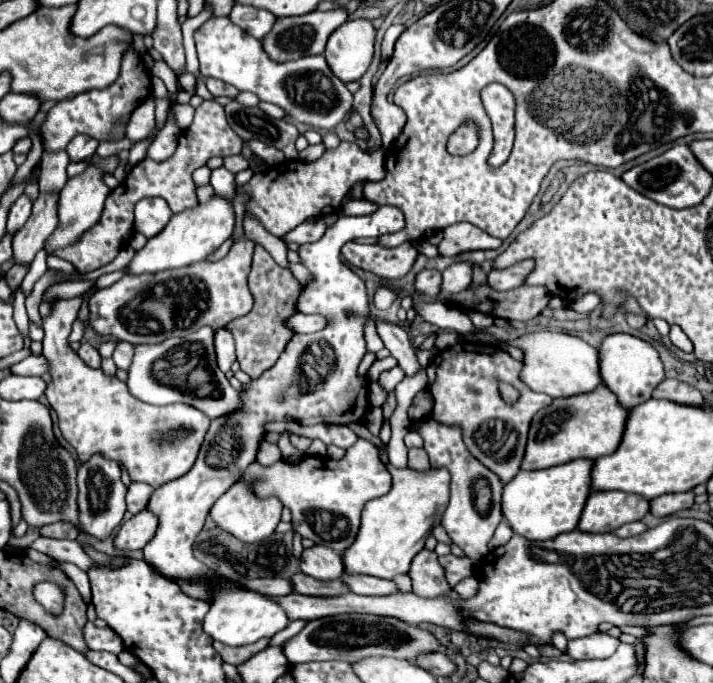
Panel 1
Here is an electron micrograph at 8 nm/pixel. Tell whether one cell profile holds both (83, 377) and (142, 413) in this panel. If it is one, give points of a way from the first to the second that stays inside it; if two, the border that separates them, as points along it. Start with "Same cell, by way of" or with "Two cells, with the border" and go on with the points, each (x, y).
Same cell, by way of (131, 418)

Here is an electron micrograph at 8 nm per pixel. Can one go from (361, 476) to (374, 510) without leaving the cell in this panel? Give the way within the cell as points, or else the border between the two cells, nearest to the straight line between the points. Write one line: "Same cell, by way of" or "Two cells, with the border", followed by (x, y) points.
Two cells, with the border (342, 554), (349, 550), (356, 541), (361, 526), (364, 506), (370, 500), (384, 496), (384, 494), (390, 491), (391, 474), (386, 470), (383, 462)

